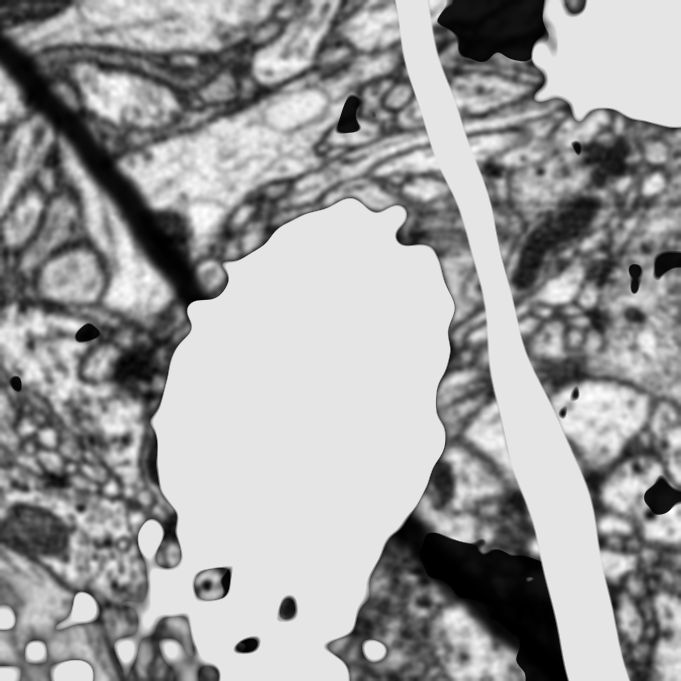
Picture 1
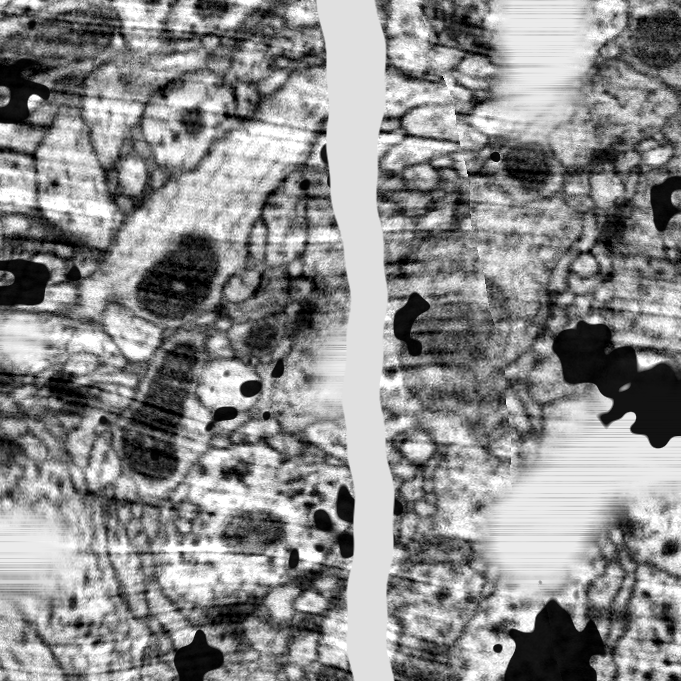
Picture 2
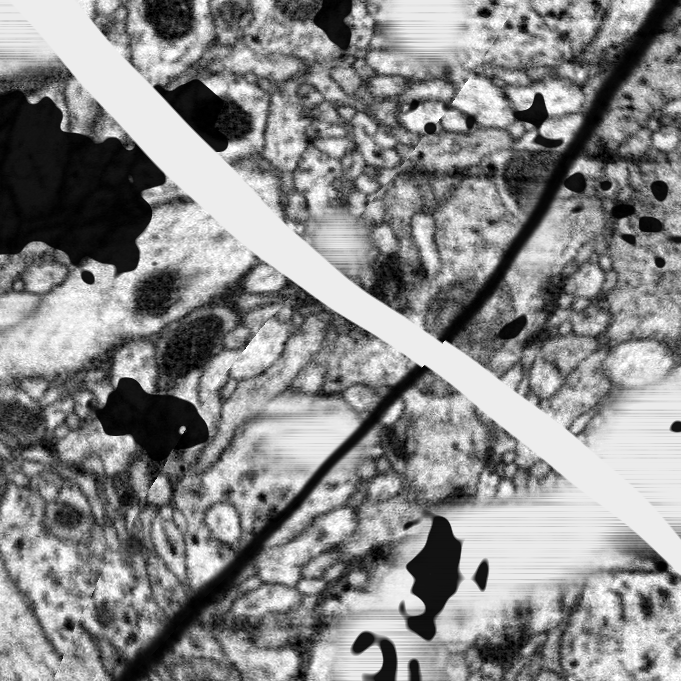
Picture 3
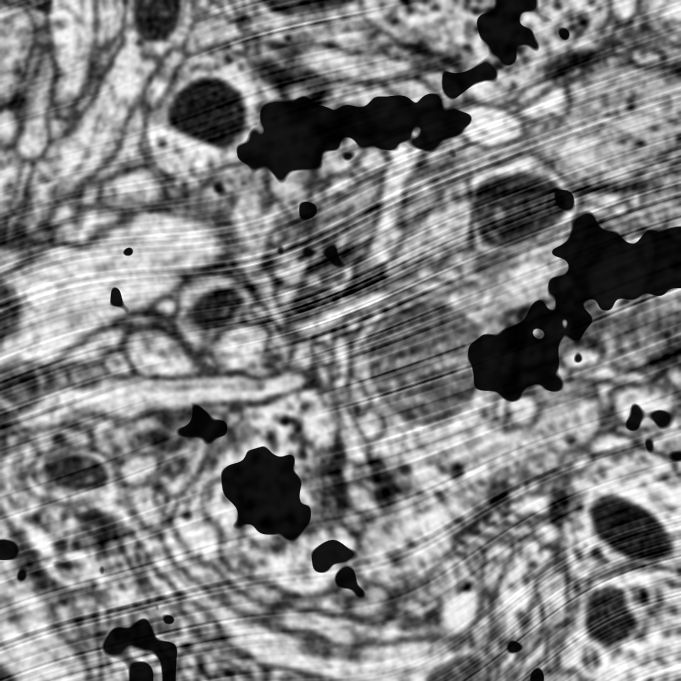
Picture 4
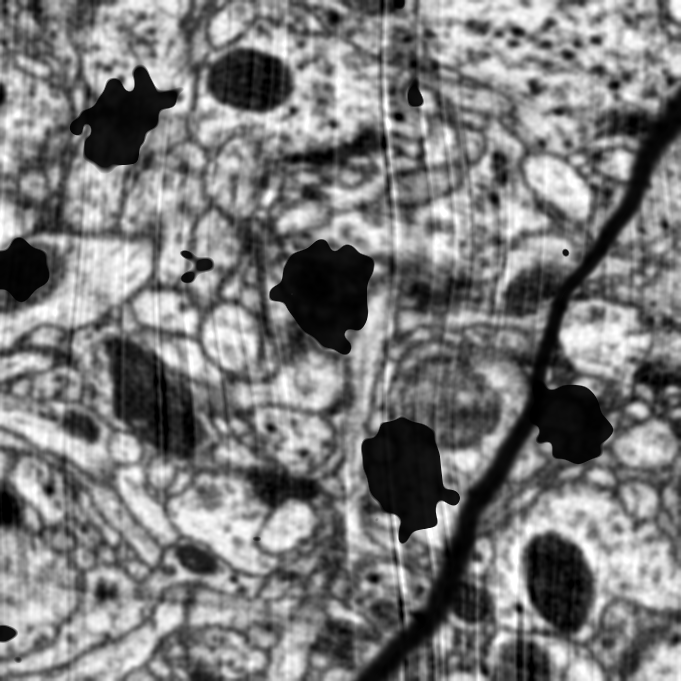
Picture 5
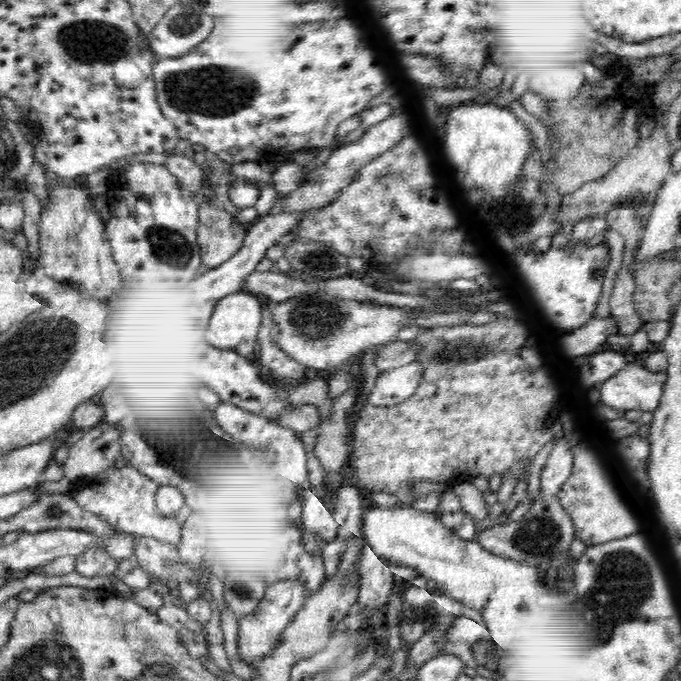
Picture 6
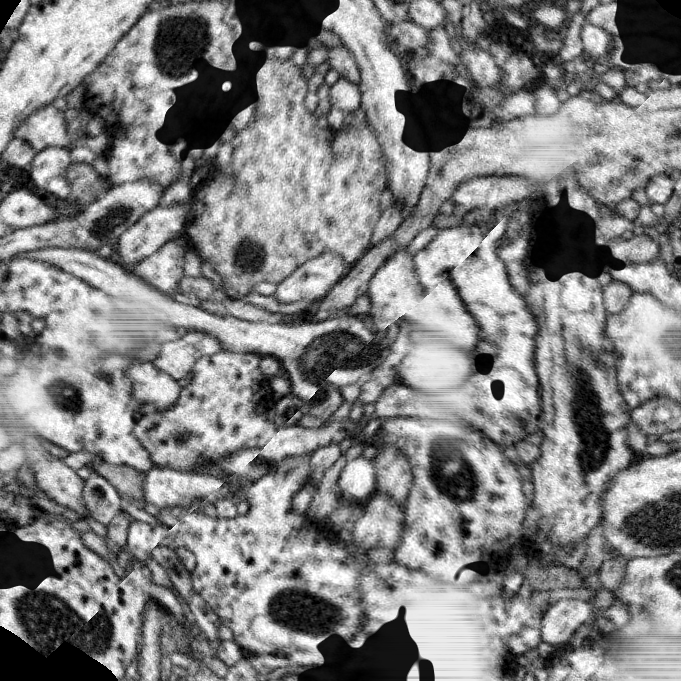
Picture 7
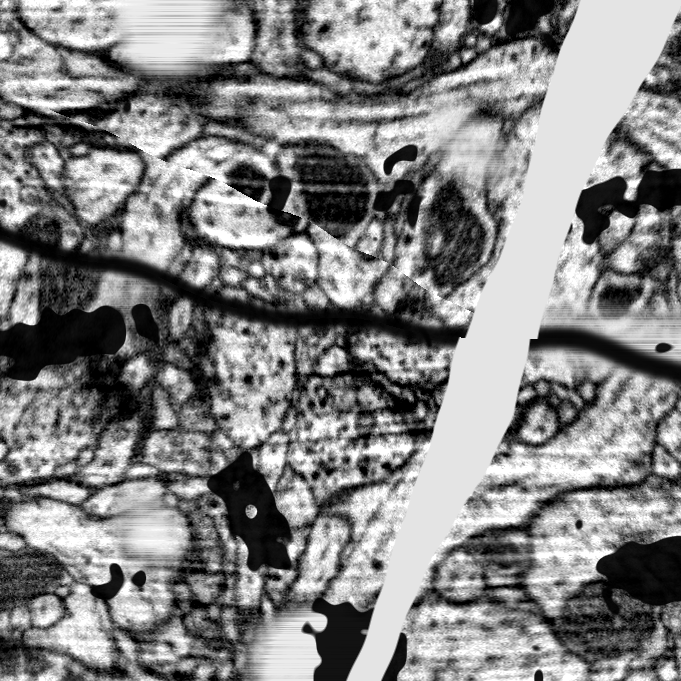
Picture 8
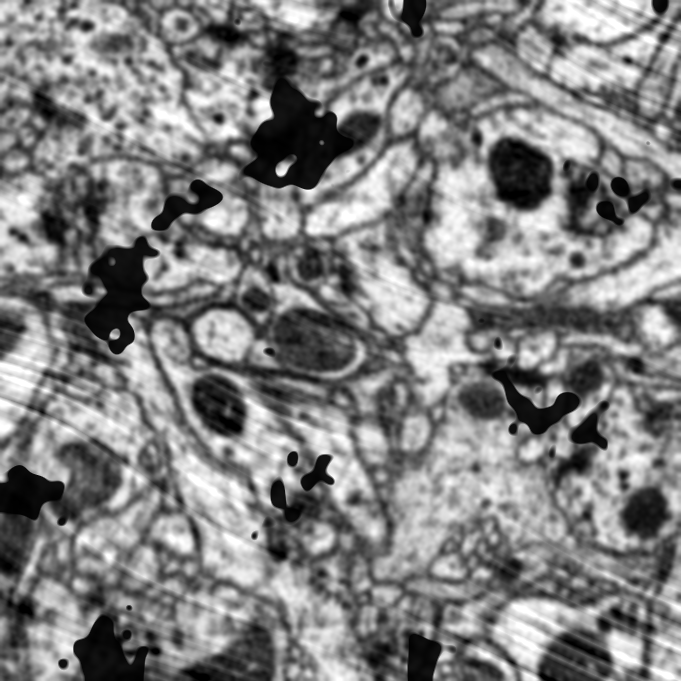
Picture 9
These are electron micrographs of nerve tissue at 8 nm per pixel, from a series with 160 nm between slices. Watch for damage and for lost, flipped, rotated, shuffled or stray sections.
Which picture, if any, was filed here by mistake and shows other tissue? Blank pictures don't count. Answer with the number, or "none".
8

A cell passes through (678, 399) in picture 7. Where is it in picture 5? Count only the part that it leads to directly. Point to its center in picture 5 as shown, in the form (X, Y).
(130, 482)

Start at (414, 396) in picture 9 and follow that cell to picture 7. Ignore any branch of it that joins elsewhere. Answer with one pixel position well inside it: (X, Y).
(176, 356)

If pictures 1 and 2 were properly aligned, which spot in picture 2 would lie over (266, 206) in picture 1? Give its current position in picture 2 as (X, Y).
(291, 206)

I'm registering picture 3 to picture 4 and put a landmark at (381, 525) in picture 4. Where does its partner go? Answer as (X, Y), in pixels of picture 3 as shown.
(366, 495)

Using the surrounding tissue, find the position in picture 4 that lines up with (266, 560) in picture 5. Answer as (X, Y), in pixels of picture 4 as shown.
(295, 584)

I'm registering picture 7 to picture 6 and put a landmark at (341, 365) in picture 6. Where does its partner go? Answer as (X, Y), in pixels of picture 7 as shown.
(340, 314)

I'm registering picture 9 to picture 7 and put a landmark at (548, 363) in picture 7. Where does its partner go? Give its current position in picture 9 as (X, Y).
(172, 391)

